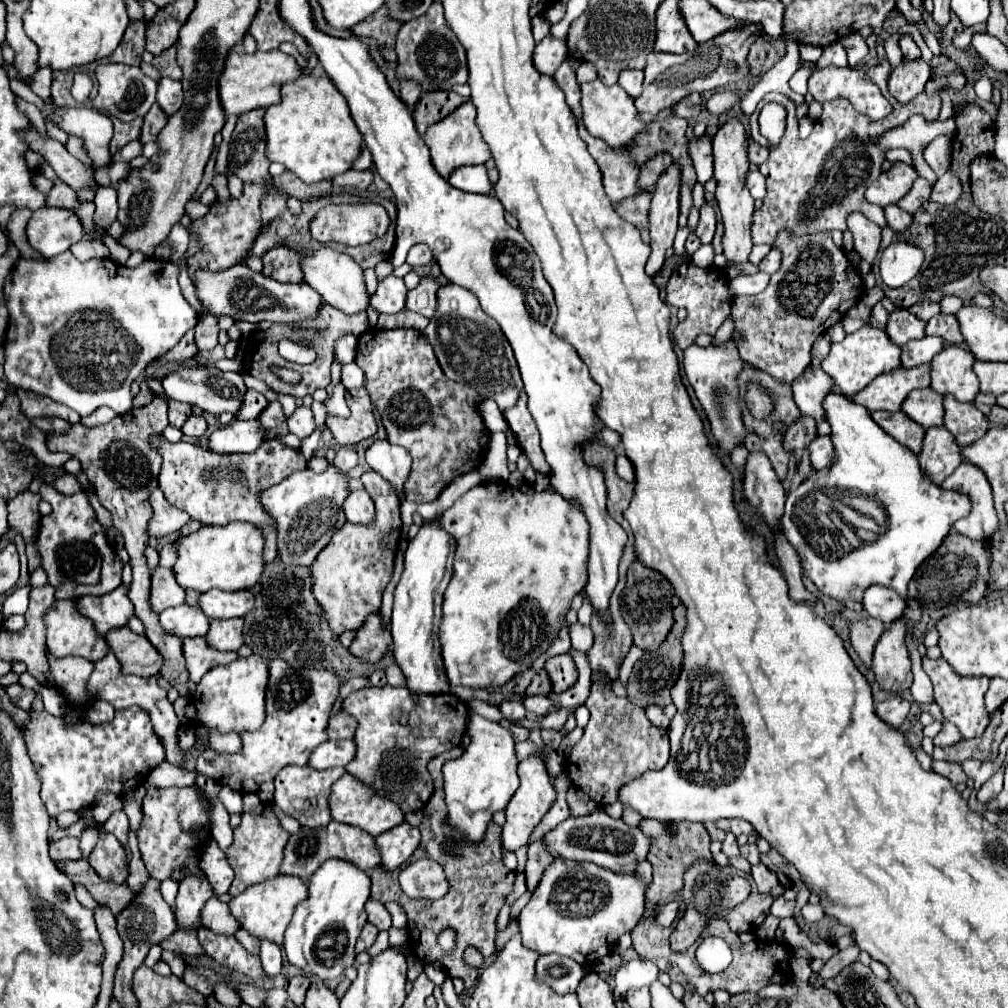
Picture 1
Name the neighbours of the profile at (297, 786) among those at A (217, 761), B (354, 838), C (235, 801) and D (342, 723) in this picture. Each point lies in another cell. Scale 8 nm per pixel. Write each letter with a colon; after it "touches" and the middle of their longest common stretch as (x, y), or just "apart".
A: touches (288, 765)
B: touches (316, 827)
C: apart
D: apart

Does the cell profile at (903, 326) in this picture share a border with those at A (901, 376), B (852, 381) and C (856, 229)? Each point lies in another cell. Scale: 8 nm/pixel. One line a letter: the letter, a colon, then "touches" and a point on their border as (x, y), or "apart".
A: apart
B: touches (889, 339)
C: apart

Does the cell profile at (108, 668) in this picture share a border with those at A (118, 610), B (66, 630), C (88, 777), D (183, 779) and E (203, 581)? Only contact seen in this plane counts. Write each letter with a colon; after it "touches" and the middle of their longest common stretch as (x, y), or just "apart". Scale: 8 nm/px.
A: apart
B: touches (101, 657)
C: touches (151, 724)
D: touches (171, 763)
E: apart

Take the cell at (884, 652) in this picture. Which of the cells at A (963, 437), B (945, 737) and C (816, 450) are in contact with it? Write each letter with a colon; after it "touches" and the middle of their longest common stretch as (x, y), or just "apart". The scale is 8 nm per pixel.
A: apart
B: apart
C: apart

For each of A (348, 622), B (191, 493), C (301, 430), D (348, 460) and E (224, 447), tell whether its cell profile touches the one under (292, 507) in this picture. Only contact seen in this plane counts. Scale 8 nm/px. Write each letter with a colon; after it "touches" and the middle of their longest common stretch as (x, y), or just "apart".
A: touches (327, 543)
B: touches (267, 512)
C: apart
D: touches (334, 466)
E: apart

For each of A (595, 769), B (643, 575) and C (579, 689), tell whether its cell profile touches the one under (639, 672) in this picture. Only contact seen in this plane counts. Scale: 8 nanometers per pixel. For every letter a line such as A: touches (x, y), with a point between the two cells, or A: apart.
A: touches (635, 703)
B: touches (668, 630)
C: apart

